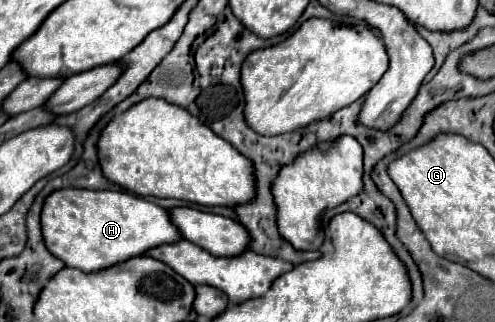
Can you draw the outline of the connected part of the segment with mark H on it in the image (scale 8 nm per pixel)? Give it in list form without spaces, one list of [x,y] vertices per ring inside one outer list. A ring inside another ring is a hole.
[[[63,188],[45,198],[41,210],[41,236],[45,248],[49,248],[53,256],[65,266],[83,272],[109,268],[117,262],[141,256],[149,248],[181,238],[165,208],[127,192],[87,188]]]

